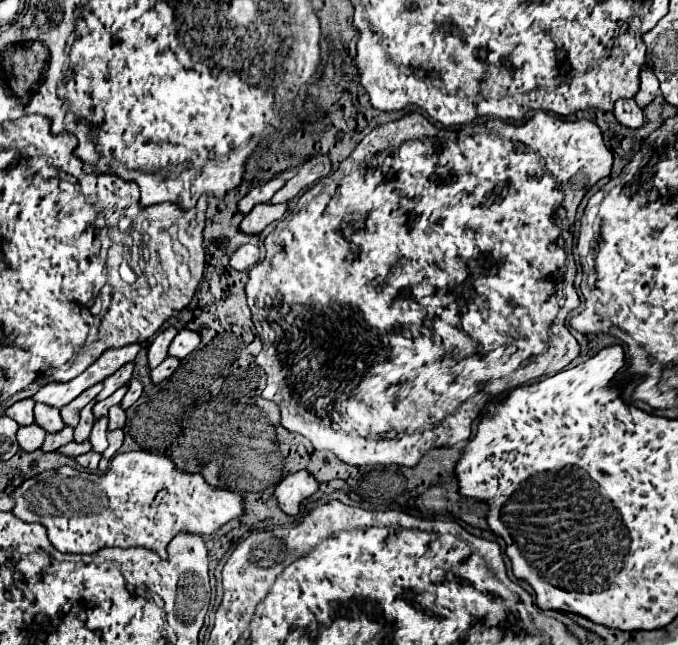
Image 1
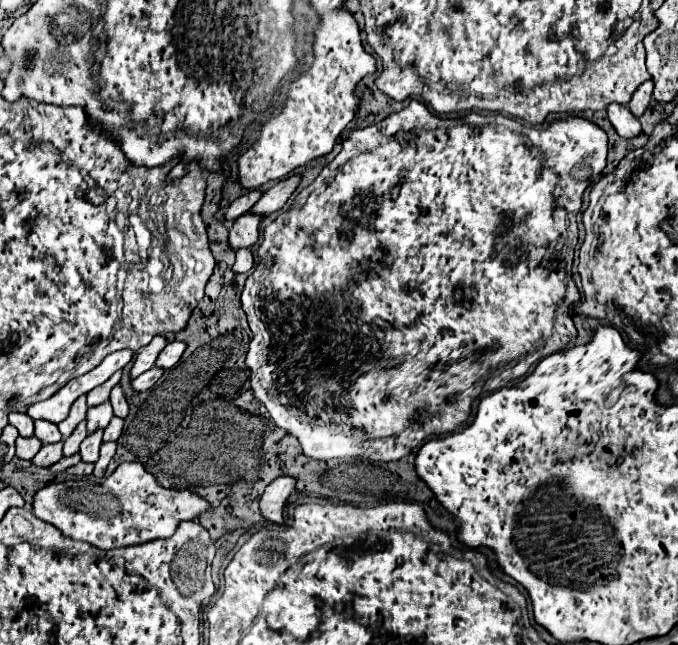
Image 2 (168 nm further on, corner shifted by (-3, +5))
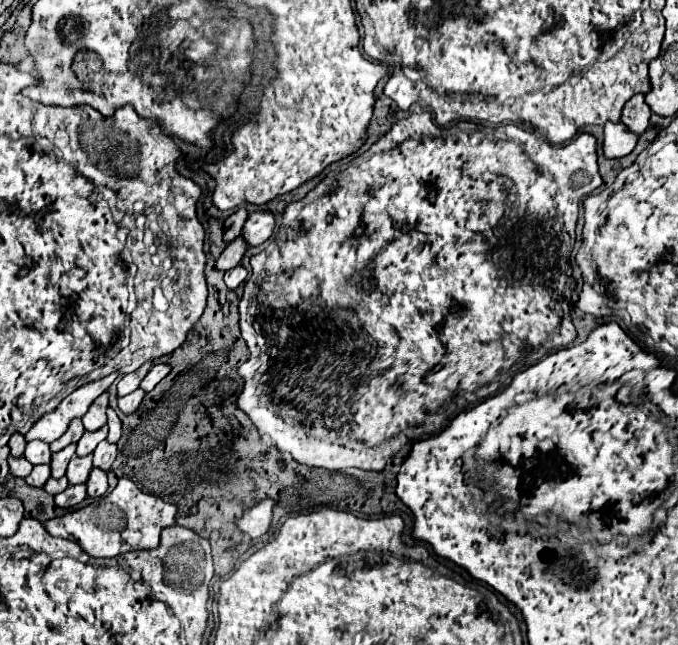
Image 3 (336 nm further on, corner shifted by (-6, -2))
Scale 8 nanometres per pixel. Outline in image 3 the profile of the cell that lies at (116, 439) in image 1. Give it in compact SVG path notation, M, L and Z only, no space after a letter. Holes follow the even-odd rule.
M93 469L89 473L89 479L87 479L87 495L89 497L101 497L105 491L107 491L107 473Z

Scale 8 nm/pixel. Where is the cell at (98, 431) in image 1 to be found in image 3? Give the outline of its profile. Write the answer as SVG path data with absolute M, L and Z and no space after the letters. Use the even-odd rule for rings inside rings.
M91 455L87 457L73 457L67 465L67 479L71 485L77 485L77 483L85 483L87 481L87 475L91 471Z

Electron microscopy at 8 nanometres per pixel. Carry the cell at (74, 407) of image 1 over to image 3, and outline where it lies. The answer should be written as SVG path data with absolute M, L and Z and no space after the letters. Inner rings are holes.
M73 419L71 425L69 425L69 431L67 431L65 435L61 435L57 441L53 441L53 443L49 445L49 449L51 449L53 453L57 453L57 451L65 449L67 445L77 443L77 441L81 439L81 435L83 435L83 423L81 423L81 419Z

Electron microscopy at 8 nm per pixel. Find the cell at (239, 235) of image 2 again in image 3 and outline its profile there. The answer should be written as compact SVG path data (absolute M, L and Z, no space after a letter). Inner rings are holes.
M241 237L235 239L235 241L229 243L229 245L225 247L225 251L219 255L219 259L215 261L215 269L219 269L219 271L229 271L229 269L237 267L239 261L241 261L241 257L243 257L243 253L245 253L245 249L247 249L247 243L245 243Z

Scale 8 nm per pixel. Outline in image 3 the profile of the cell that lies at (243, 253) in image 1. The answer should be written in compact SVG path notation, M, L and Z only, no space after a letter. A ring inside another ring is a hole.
M239 265L239 267L235 267L235 269L231 269L229 273L225 273L225 285L229 287L229 289L237 289L245 279L247 279L247 271Z

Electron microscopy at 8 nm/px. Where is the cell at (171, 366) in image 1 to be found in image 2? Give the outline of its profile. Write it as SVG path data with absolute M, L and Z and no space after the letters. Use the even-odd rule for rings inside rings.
M150 368L148 372L144 372L144 374L140 374L138 378L134 378L132 380L132 386L134 386L134 390L138 390L138 392L142 392L142 390L148 390L148 388L152 388L154 384L156 384L156 380L160 378L164 374L164 368Z

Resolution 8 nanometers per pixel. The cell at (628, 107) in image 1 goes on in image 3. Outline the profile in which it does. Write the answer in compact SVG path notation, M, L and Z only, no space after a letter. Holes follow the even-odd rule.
M605 123L603 135L603 155L607 159L621 159L635 149L637 137L621 127L621 123Z

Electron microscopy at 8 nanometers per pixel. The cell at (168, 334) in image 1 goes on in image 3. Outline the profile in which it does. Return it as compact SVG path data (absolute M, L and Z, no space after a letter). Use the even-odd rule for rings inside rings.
M147 361L147 363L143 363L137 371L133 371L133 373L129 373L129 375L125 375L119 383L117 383L117 397L123 397L123 395L129 395L131 391L135 391L137 387L139 387L139 383L141 383L141 379L147 375L147 371L153 367L153 363L151 361Z

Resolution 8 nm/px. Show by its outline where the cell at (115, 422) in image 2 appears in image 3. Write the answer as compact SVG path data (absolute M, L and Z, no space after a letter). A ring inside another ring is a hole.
M101 441L93 451L93 467L109 471L111 463L115 461L115 455L117 455L117 447L107 441Z

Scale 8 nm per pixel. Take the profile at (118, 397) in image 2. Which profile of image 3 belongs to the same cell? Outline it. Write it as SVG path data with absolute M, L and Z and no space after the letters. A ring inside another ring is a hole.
M111 407L107 409L107 427L109 427L107 441L109 441L109 443L117 443L117 439L121 437L121 421L119 421L117 413L115 413Z

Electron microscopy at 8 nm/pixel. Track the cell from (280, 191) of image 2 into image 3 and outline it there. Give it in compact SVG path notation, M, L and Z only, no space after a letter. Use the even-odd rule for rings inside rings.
M255 211L249 213L241 235L249 247L257 247L271 237L273 229L275 229L275 217L267 211Z

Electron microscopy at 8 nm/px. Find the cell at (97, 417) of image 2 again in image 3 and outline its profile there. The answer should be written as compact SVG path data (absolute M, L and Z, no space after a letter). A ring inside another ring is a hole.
M107 427L93 431L93 433L85 433L79 441L77 441L77 457L85 457L89 455L103 439L107 437Z

